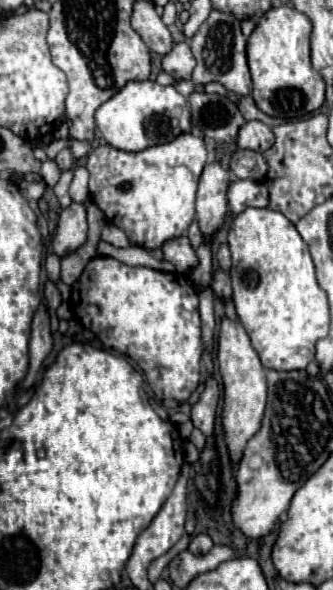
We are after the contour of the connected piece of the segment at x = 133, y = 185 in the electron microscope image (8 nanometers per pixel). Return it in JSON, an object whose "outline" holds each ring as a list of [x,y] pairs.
{"outline":[[[183,133],[171,143],[155,145],[139,153],[99,145],[87,157],[91,199],[111,225],[127,233],[131,245],[161,249],[163,243],[185,235],[195,219],[195,193],[205,163],[207,147],[203,137],[195,133]]]}

